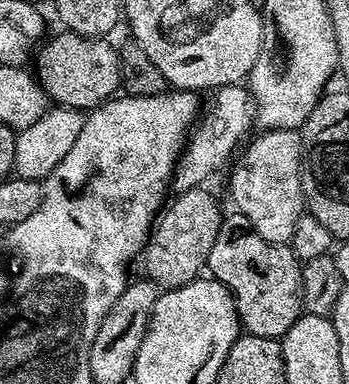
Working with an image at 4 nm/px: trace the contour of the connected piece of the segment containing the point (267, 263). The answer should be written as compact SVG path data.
M237 211L231 212L230 214L223 216L222 226L220 231L216 235L216 243L212 243L212 251L208 255L206 260L206 269L208 270L209 276L215 281L219 281L221 285L225 285L228 292L234 297L234 306L238 312L238 319L241 328L246 333L251 333L257 337L272 337L275 339L281 339L282 336L288 331L288 327L292 327L292 323L296 323L296 319L301 317L304 310L302 307L302 266L299 262L298 256L290 250L289 244L277 245L276 243L268 243L264 239L260 239L260 235L254 233L252 223L248 223L248 219L244 219L244 215Z

